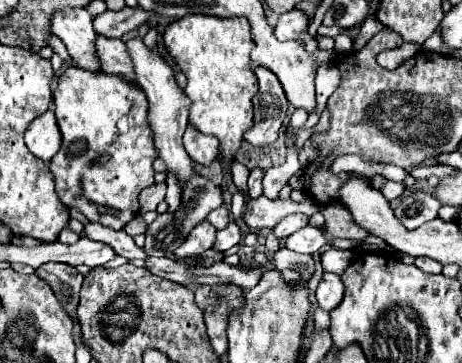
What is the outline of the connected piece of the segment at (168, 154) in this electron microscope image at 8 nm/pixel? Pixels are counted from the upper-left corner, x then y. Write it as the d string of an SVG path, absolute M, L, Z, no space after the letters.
M133 37L127 41L129 55L135 65L135 79L141 85L141 89L147 95L149 111L147 111L147 123L153 133L153 145L159 153L159 159L165 161L165 173L173 173L177 179L177 185L181 193L185 191L185 185L191 177L199 177L193 159L189 159L185 147L183 147L183 133L189 123L189 97L185 95L183 87L179 87L175 79L175 69L163 59L157 45L147 47L141 37Z

